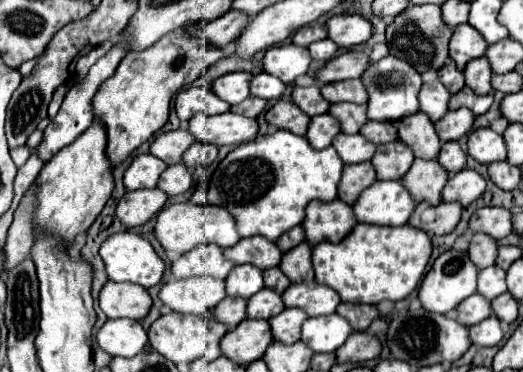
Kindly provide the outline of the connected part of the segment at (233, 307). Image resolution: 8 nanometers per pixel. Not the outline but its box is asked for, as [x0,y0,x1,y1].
[214,298,246,328]

